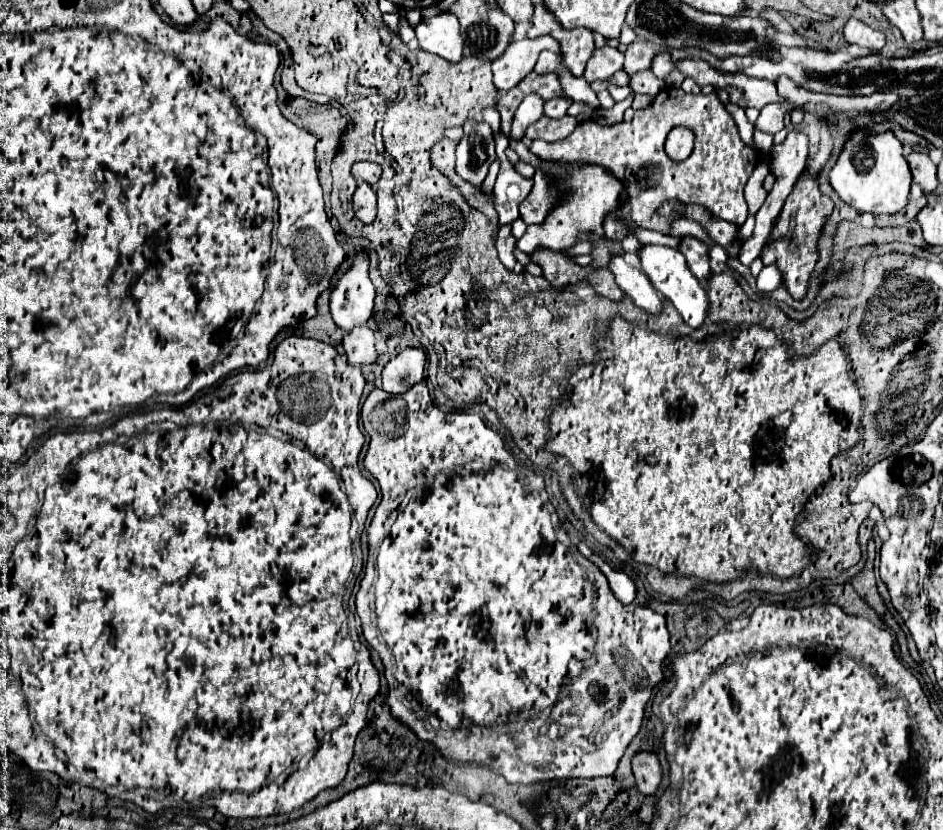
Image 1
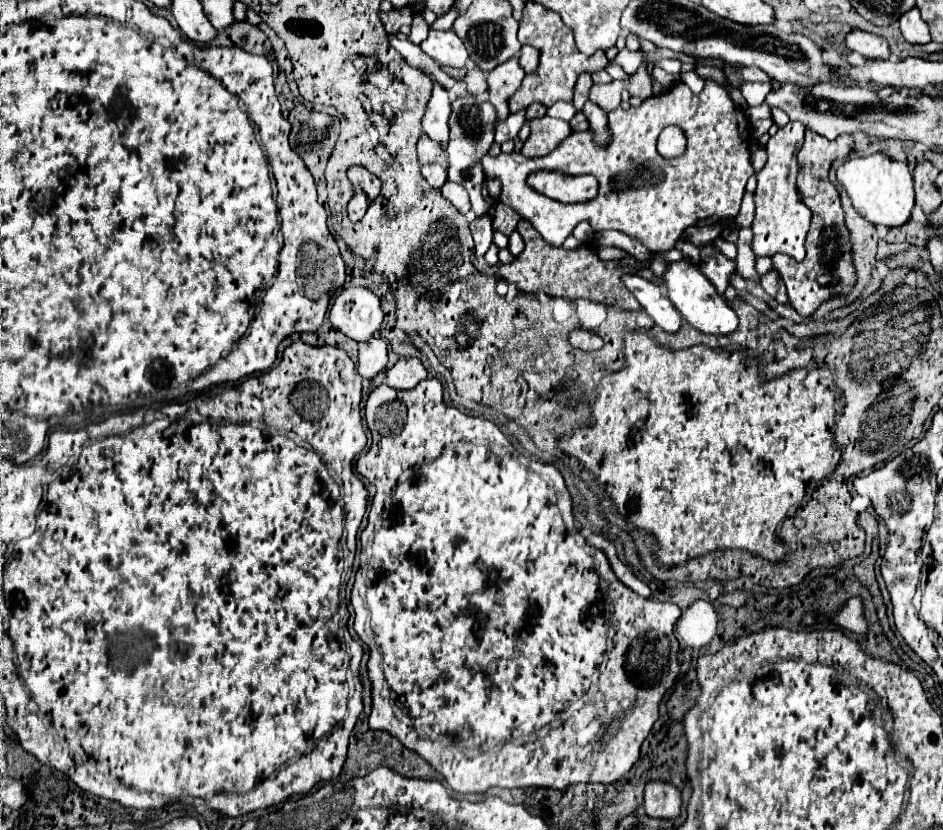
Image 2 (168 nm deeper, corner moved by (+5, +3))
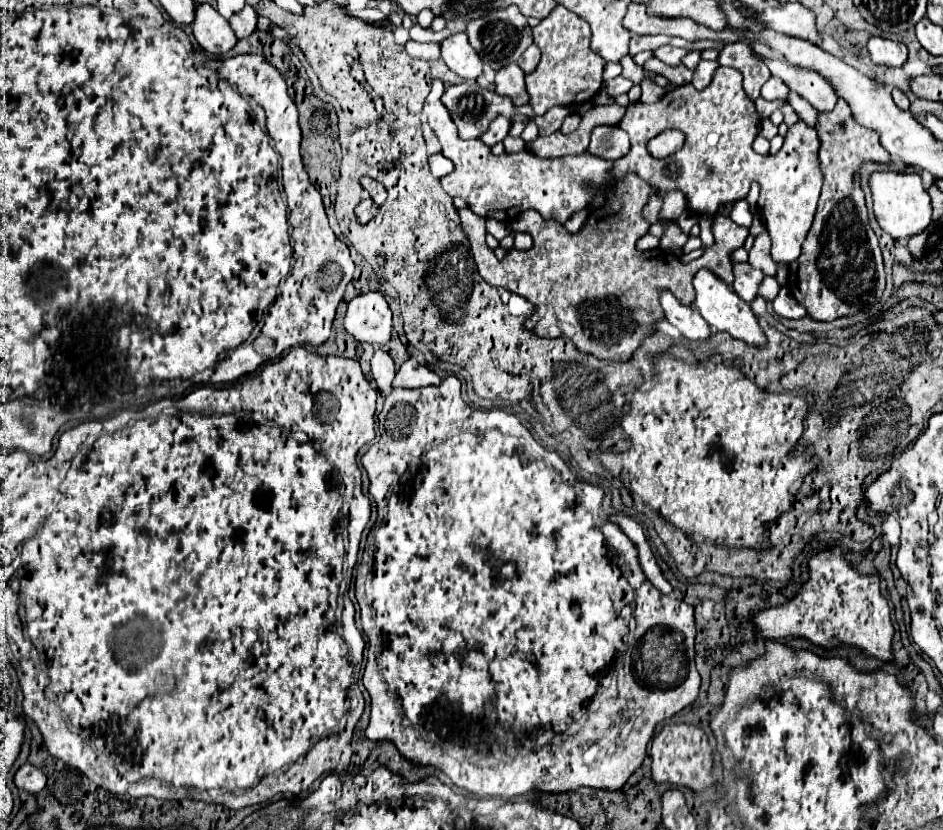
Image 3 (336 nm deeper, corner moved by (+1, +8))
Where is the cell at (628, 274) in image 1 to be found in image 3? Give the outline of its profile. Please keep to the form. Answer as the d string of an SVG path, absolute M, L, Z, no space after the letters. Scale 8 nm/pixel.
M662 291L660 303L662 303L664 311L666 311L666 319L674 327L678 327L688 339L692 339L692 341L706 341L706 339L712 337L712 329L702 319L702 315L696 309L682 305L670 291Z

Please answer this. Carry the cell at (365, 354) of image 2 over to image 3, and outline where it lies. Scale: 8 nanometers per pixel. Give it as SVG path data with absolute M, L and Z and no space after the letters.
M378 349L372 357L372 377L374 377L374 381L382 393L388 395L392 391L394 375L396 375L396 367L394 367L392 357L386 351Z

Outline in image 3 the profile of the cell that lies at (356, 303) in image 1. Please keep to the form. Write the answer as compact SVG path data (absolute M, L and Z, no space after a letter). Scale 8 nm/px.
M380 293L358 295L348 303L344 327L360 343L386 345L392 337L392 311Z

